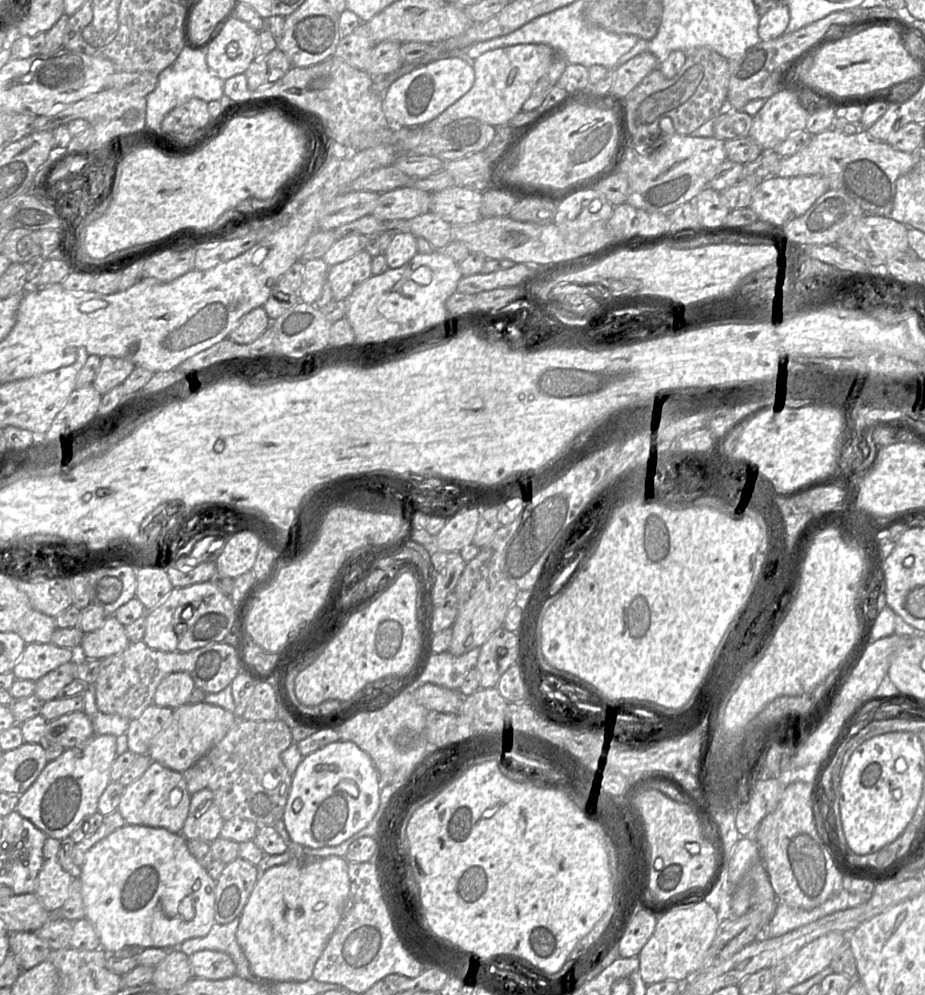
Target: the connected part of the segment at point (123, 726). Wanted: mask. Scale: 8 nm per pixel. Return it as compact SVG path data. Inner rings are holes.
M87 686L82 696L83 711L92 722L94 735L114 735L118 737L126 734L130 720L119 715L101 712L96 704L96 693L93 686Z

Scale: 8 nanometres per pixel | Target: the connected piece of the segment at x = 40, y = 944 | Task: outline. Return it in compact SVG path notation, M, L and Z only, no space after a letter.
M32 932L10 933L9 950L22 971L47 960L51 952L49 945Z

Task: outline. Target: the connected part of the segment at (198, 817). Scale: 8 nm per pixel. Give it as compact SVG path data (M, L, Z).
M203 789L191 796L189 813L181 834L187 841L197 839L212 843L220 837L224 822L213 792Z

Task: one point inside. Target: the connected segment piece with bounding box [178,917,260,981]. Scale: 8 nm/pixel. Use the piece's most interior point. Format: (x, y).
(222, 937)

